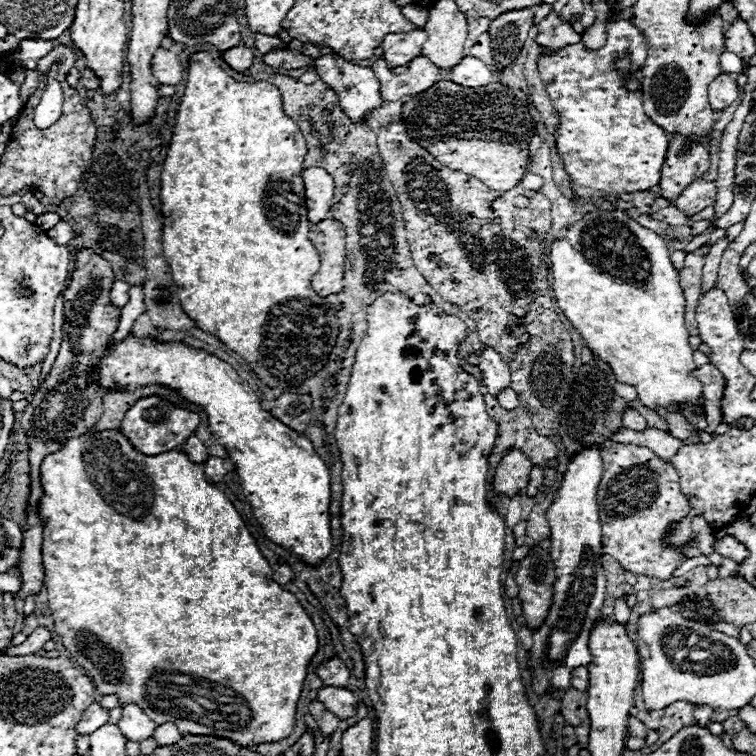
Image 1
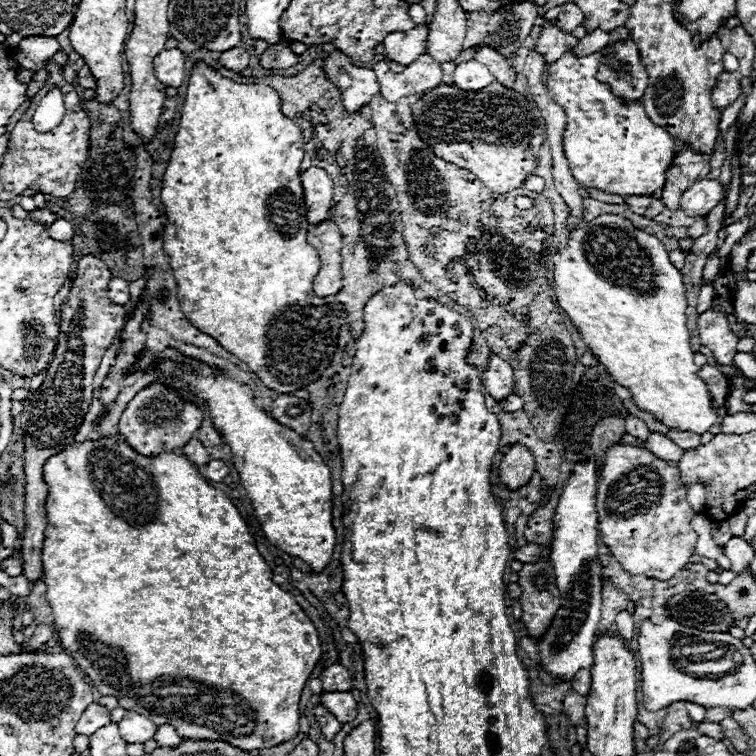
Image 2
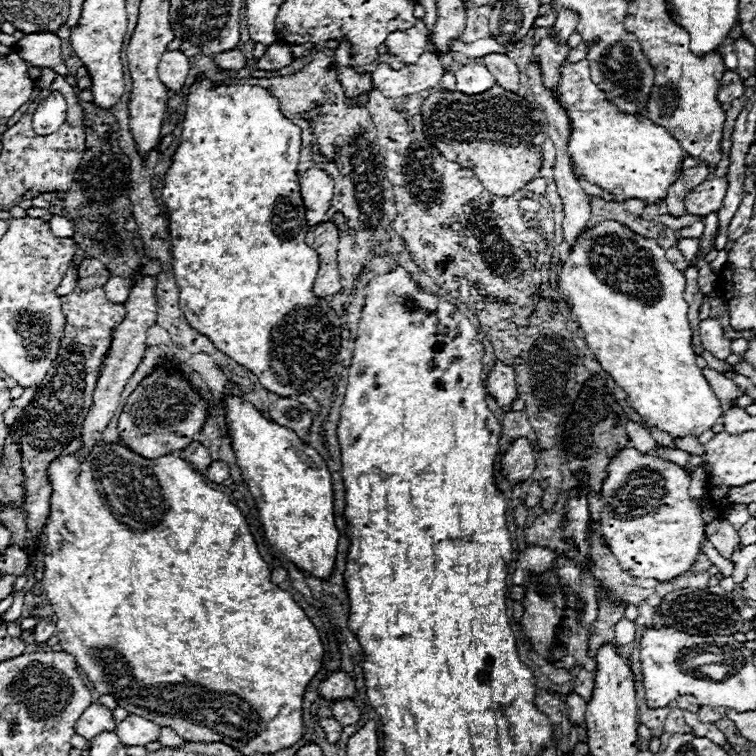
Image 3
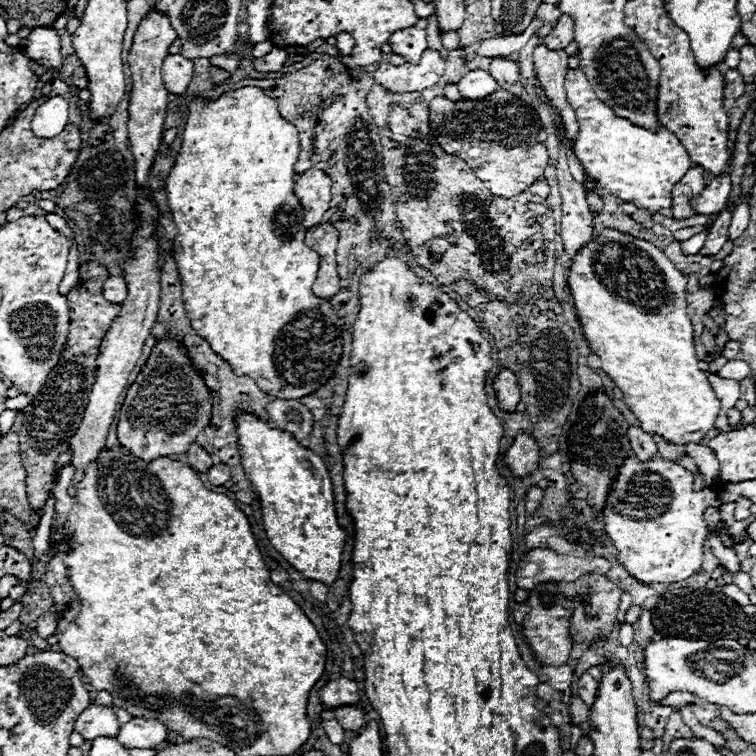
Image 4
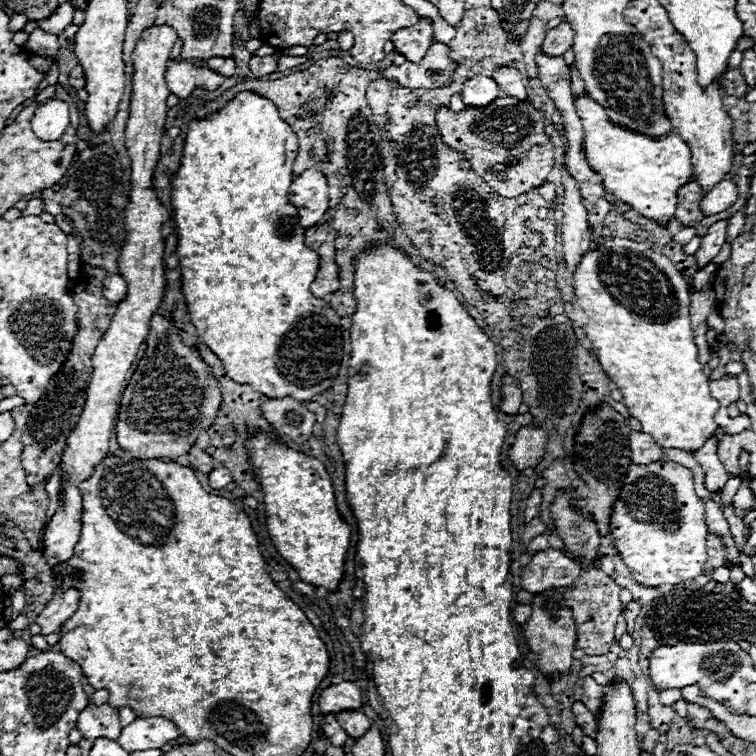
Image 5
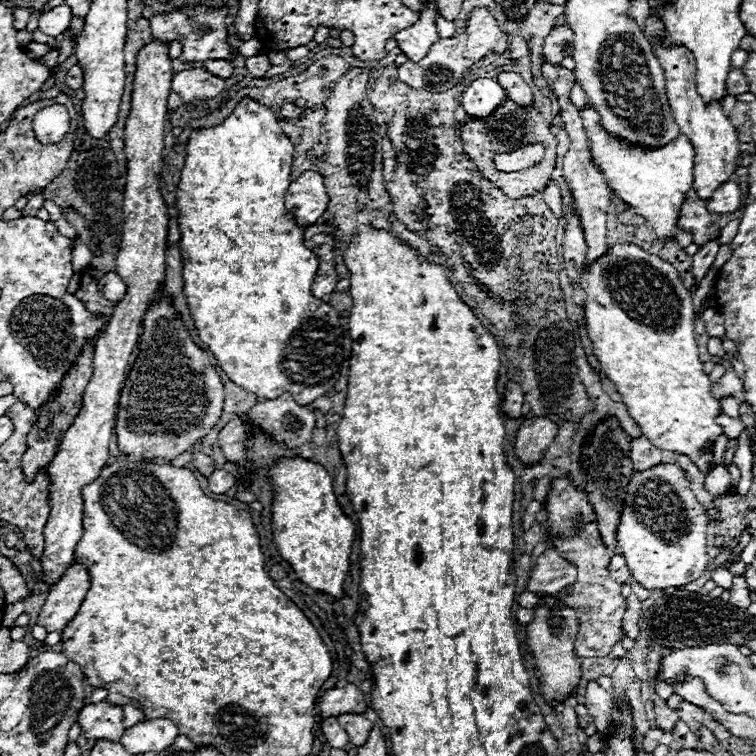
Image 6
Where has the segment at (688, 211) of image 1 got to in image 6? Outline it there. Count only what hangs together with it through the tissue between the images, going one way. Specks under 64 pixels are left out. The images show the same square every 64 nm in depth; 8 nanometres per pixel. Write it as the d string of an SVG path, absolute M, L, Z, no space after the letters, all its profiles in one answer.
M732 180L728 184L720 184L720 188L716 188L712 198L706 200L706 208L712 214L730 214L738 206L740 206L740 188Z

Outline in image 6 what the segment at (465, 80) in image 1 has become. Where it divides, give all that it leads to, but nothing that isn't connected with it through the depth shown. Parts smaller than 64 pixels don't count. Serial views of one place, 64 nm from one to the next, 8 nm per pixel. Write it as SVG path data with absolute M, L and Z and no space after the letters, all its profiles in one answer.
M490 78L472 80L470 86L462 92L462 106L468 116L484 118L494 112L494 108L506 98L504 88Z

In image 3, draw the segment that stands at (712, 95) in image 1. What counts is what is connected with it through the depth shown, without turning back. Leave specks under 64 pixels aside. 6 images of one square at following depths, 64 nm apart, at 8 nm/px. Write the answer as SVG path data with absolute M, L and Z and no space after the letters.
M726 70L722 80L720 80L720 92L716 94L716 100L720 104L728 104L736 98L740 98L744 94L744 84L742 84L742 78L738 76L738 72L732 72L732 70Z

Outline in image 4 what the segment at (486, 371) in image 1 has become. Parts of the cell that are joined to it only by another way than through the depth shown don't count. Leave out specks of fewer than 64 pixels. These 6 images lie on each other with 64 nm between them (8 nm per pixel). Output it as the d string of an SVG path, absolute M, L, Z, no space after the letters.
M502 368L492 380L492 388L496 392L498 406L504 408L504 412L514 412L520 402L520 388L516 376L508 368Z

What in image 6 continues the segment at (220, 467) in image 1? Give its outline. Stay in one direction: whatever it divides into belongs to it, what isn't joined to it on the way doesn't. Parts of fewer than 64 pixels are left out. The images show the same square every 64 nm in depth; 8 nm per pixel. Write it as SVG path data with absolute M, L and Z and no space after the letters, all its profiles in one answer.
M216 468L216 472L212 472L212 476L208 476L208 488L214 494L224 494L228 488L232 488L236 484L234 476L222 468Z

